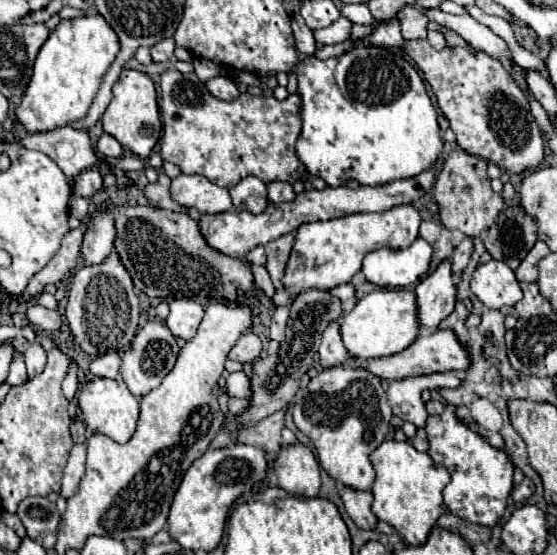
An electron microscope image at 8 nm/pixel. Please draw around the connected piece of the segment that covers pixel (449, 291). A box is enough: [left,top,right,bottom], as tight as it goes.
[416,258,456,328]

